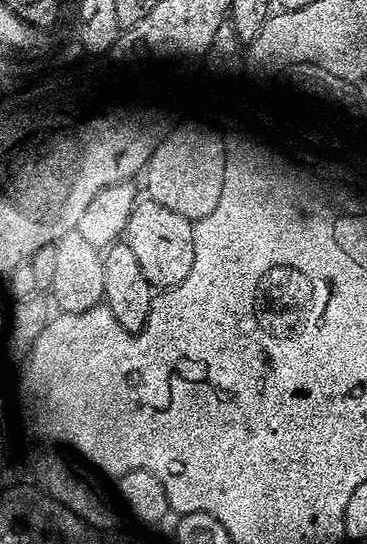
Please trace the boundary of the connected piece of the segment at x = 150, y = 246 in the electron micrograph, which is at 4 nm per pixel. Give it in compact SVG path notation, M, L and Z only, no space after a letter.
M148 198L138 199L137 205L131 210L123 240L131 246L143 270L143 278L147 278L154 289L173 288L183 282L187 274L191 274L191 262L195 262L193 225L194 221L183 218L183 214L175 214L175 210L167 210L167 206L159 206L159 202Z

